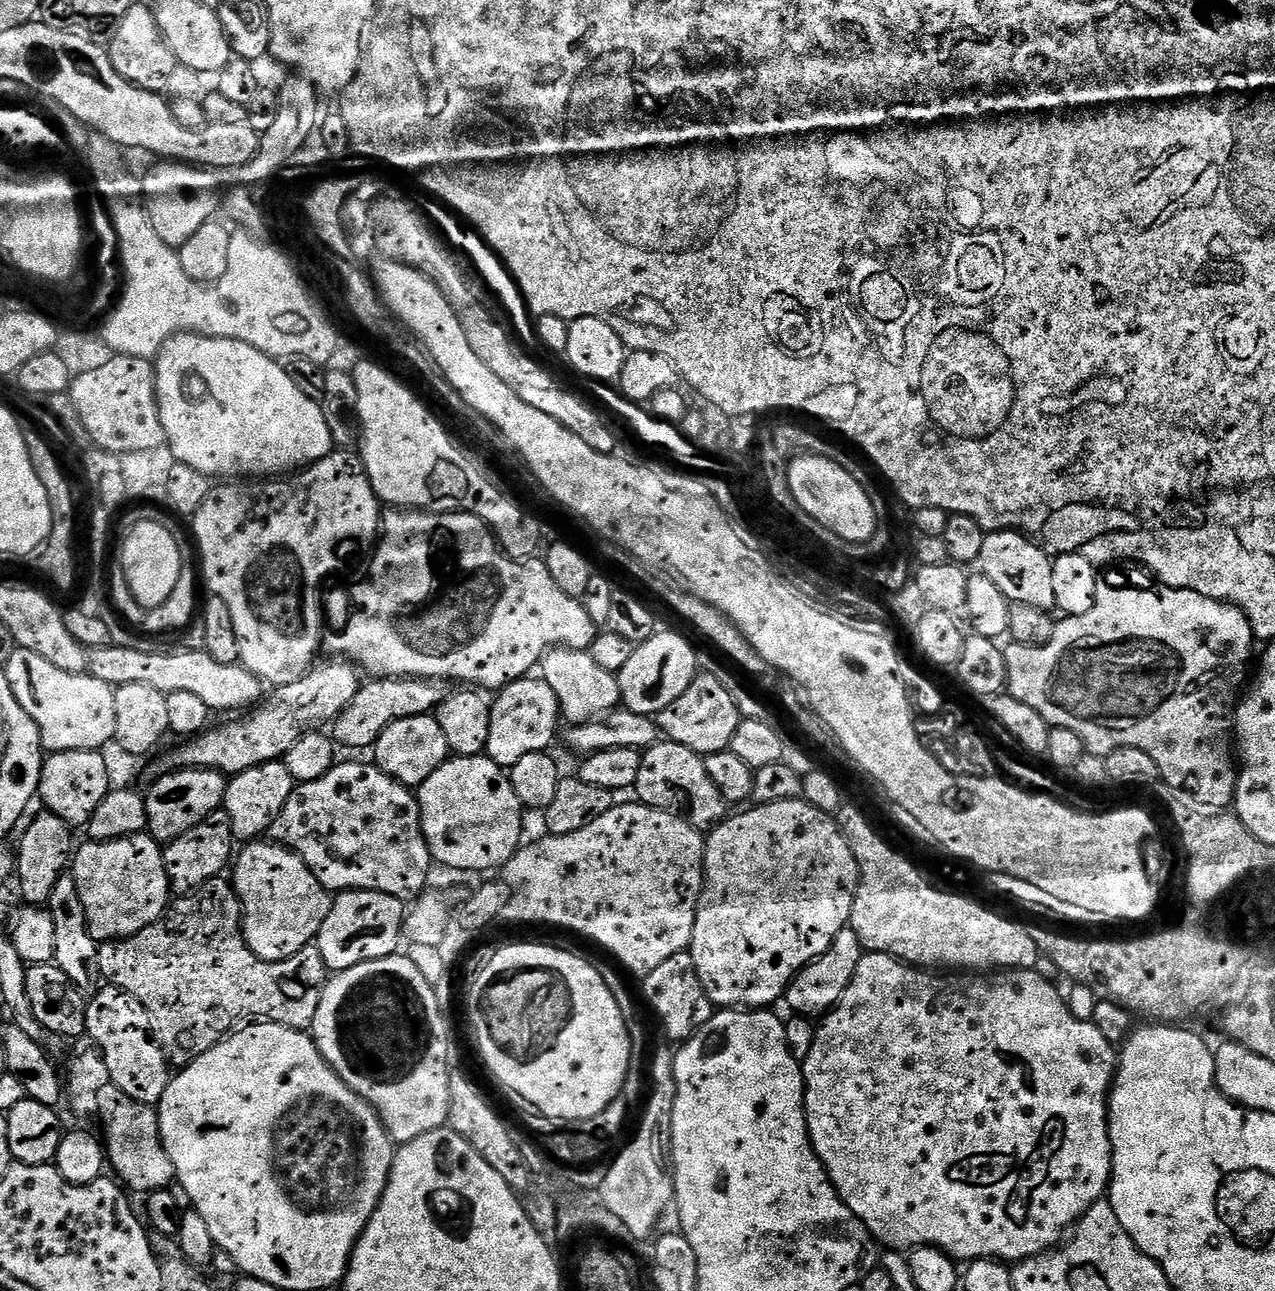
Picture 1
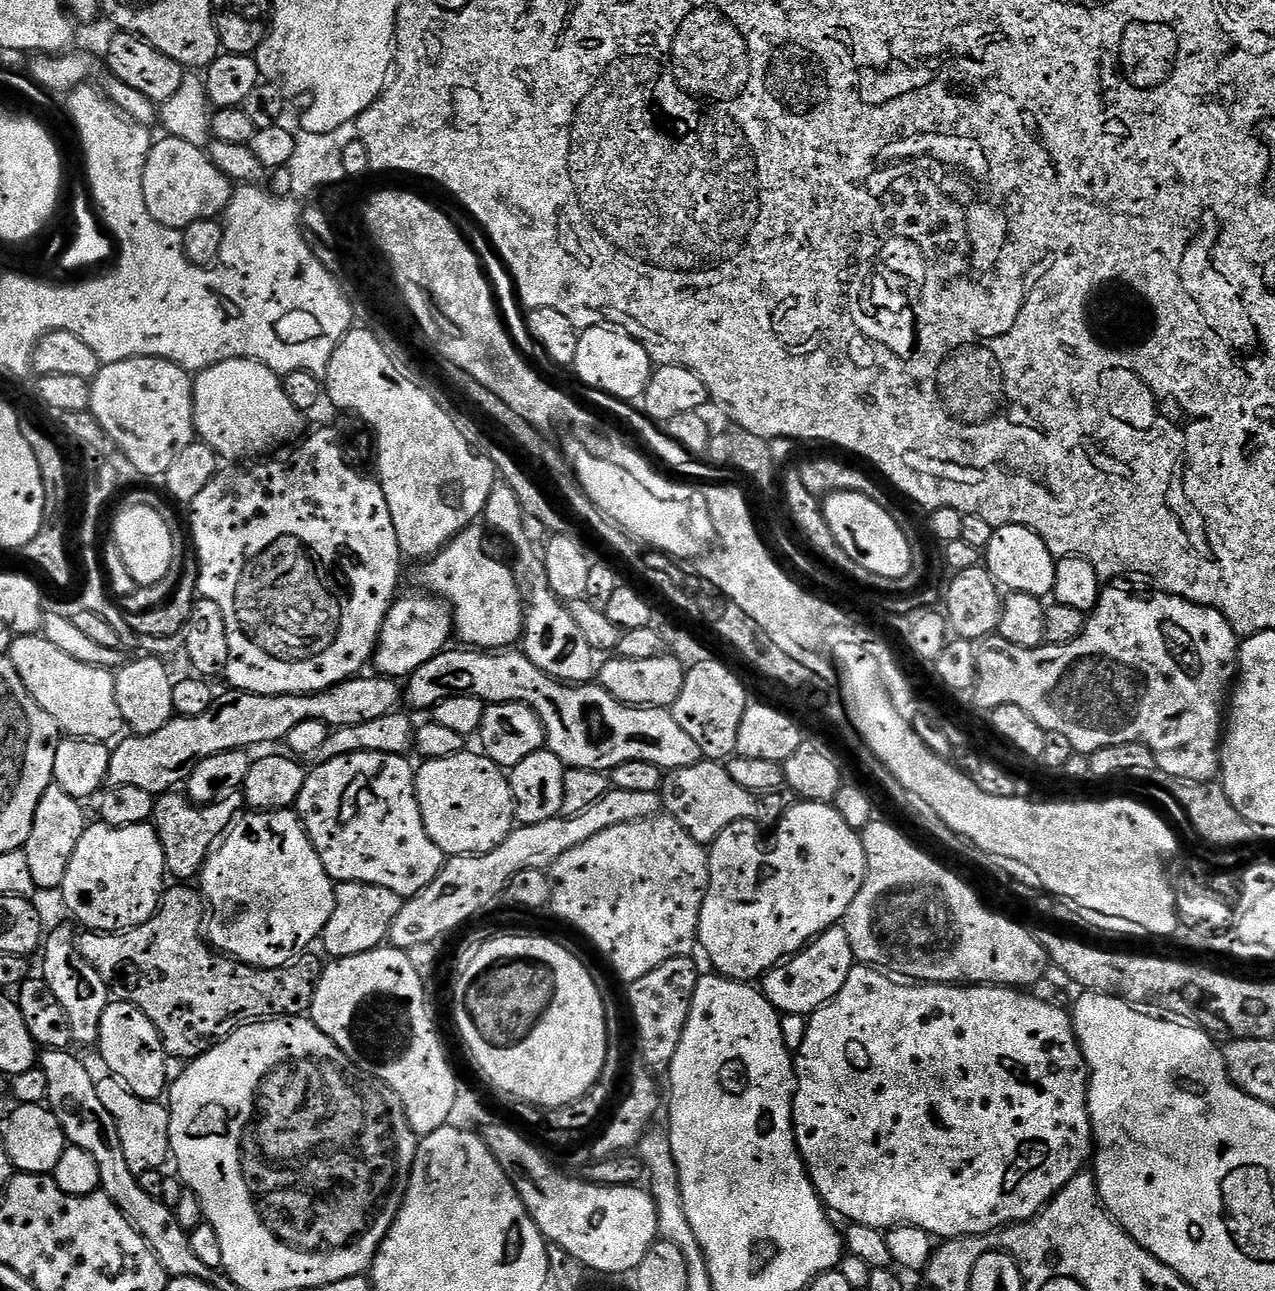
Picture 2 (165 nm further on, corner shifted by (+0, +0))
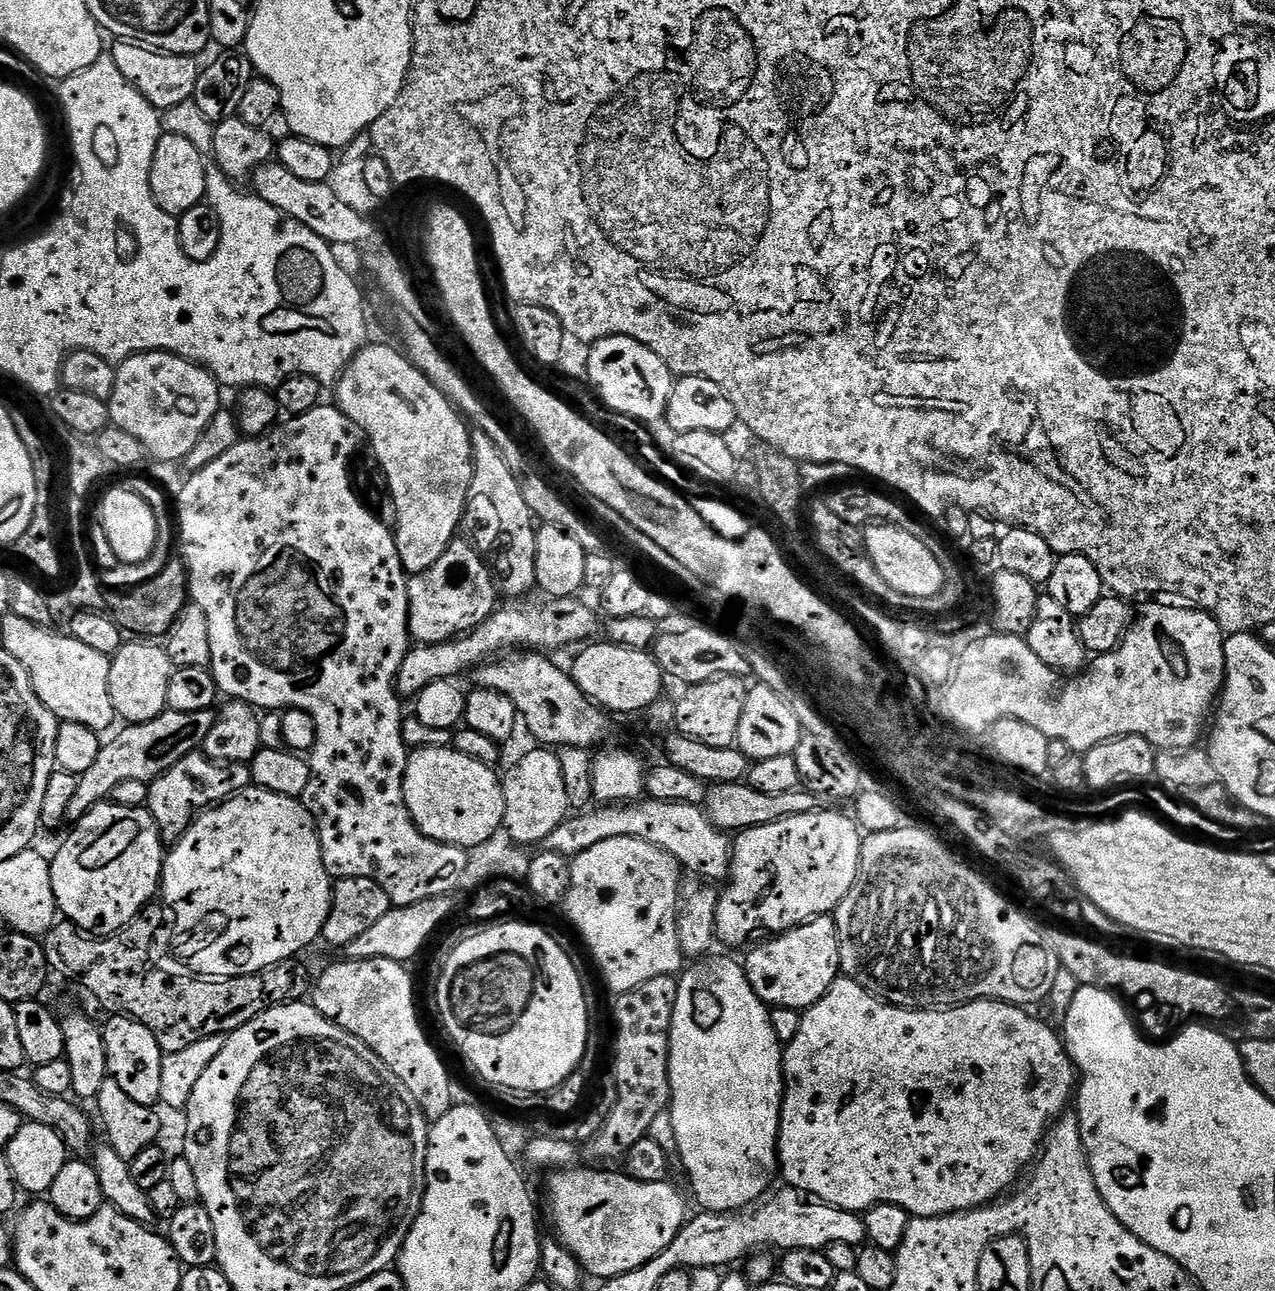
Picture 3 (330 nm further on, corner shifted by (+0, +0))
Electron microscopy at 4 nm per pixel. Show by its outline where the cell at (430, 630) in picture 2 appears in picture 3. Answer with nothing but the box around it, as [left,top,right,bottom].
[408,538,498,645]

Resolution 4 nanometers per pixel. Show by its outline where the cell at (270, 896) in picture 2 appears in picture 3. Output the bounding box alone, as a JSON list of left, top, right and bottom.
[162,786,333,978]

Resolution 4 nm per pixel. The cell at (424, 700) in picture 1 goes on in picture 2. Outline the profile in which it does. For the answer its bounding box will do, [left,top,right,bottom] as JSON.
[402,646,702,772]

